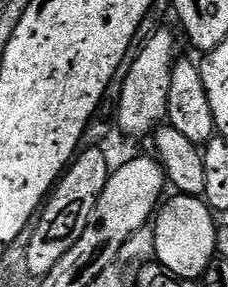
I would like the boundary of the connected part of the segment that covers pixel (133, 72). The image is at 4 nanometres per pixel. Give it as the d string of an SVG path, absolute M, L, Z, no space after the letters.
M158 29L148 36L140 57L133 61L123 83L123 92L116 112L118 131L122 130L126 135L149 136L166 119L168 89L172 85L172 69L176 62L174 50L177 47L178 43L170 31Z

